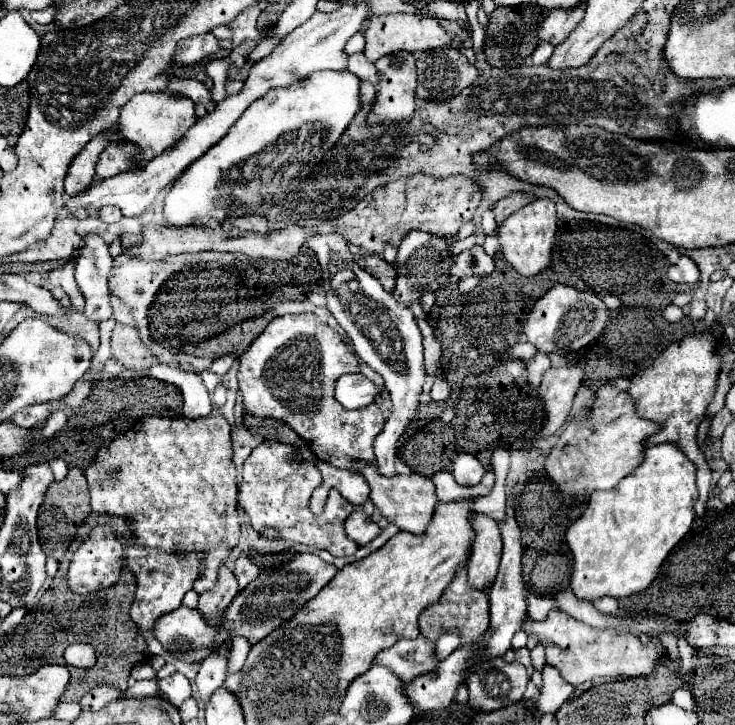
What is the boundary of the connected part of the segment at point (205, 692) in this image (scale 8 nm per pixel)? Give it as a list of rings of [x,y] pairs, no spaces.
[[[222,649],[218,655],[212,655],[202,661],[194,685],[203,702],[208,703],[214,691],[224,683],[226,663],[228,663],[228,649]]]

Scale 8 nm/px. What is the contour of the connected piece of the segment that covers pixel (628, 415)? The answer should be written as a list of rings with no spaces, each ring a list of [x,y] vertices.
[[[610,385],[594,393],[594,403],[574,415],[562,431],[558,443],[550,449],[544,471],[552,483],[568,497],[590,495],[592,491],[610,491],[642,461],[644,437],[656,433],[656,425],[632,413],[628,395],[616,393]]]

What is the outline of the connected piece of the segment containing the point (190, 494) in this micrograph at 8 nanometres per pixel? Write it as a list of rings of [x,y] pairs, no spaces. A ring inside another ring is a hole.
[[[214,409],[200,421],[166,417],[144,417],[136,421],[126,433],[96,451],[94,459],[86,467],[86,479],[94,513],[128,519],[134,525],[136,545],[142,549],[184,549],[180,551],[180,557],[188,557],[190,549],[198,549],[196,555],[200,557],[202,567],[200,577],[194,581],[194,591],[204,593],[216,585],[216,573],[240,537],[240,517],[236,505],[238,485],[232,461],[230,425],[220,411]]]

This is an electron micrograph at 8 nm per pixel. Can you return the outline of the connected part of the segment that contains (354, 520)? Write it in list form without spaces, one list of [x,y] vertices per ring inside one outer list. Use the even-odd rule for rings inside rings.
[[[354,511],[346,521],[344,521],[344,531],[346,535],[358,543],[358,545],[366,545],[370,543],[378,533],[380,527],[364,513],[364,511]]]

